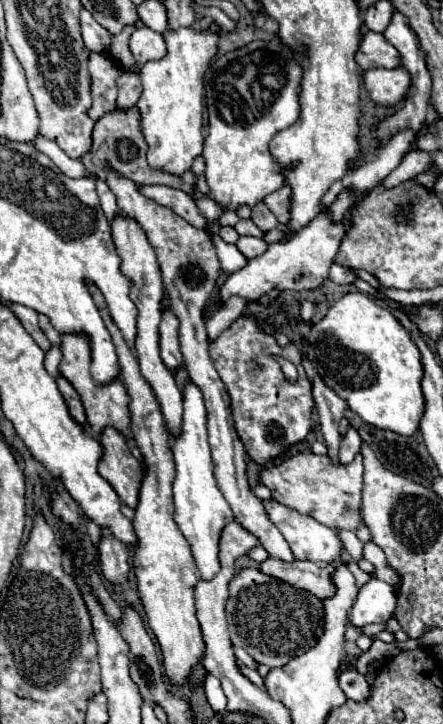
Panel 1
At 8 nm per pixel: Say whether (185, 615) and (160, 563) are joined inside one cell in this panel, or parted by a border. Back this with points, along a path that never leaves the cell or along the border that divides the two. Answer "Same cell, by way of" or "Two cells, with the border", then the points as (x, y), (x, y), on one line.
Same cell, by way of (171, 592)

